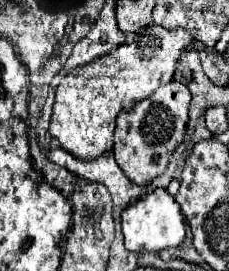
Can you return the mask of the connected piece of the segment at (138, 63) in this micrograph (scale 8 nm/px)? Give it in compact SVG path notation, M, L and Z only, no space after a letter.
M146 26L112 54L74 68L56 88L50 136L58 140L60 148L84 160L112 152L114 122L118 114L136 106L136 98L148 98L156 88L172 82L178 56L182 50L192 48L192 40L194 38L180 28L168 32L162 26Z

